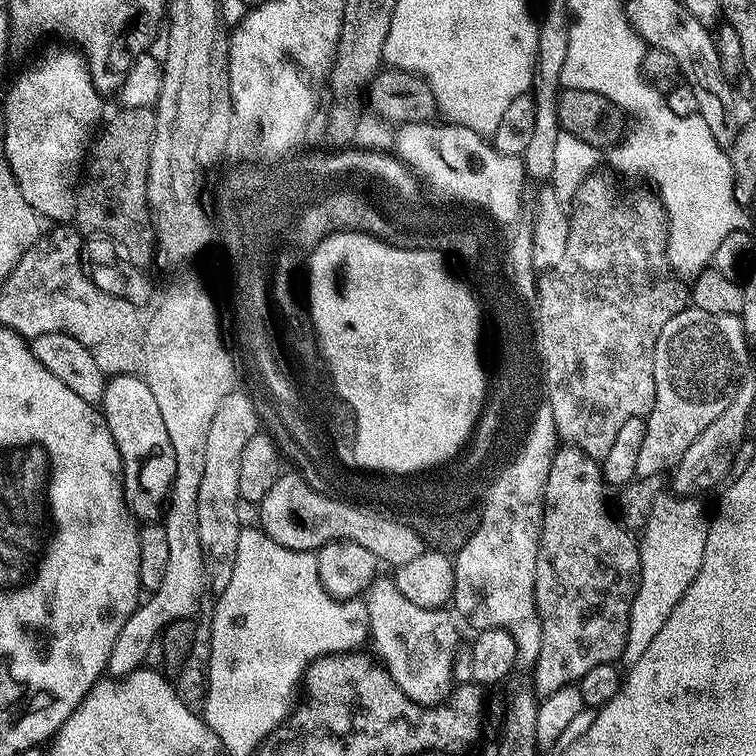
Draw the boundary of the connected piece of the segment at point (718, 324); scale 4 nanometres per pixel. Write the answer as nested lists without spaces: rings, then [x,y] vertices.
[[[691,306],[683,308],[666,326],[662,326],[662,334],[658,334],[658,342],[654,346],[654,406],[646,417],[646,438],[642,438],[642,447],[638,454],[637,476],[650,474],[668,474],[675,469],[676,463],[686,454],[690,442],[730,406],[740,381],[745,379],[748,368],[748,351],[750,345],[744,339],[744,324],[739,316],[726,314],[706,314],[706,310],[698,310]]]

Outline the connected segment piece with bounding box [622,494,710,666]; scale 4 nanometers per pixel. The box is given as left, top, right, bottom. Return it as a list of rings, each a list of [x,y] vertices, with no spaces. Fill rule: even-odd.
[[[674,494],[659,496],[654,502],[654,510],[642,529],[640,546],[640,585],[630,610],[630,626],[622,657],[625,665],[631,666],[642,658],[642,650],[654,642],[654,634],[662,630],[662,622],[670,618],[670,610],[678,606],[682,594],[694,582],[702,566],[702,554],[706,550],[706,534],[709,517],[704,516],[701,501],[696,498],[679,498]]]

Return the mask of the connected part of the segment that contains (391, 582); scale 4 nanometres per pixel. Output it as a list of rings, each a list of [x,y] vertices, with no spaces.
[[[377,578],[366,593],[368,630],[371,643],[376,643],[379,657],[390,678],[410,699],[419,704],[438,704],[447,699],[454,687],[452,663],[456,660],[456,624],[439,608],[414,606],[398,590],[395,579]]]

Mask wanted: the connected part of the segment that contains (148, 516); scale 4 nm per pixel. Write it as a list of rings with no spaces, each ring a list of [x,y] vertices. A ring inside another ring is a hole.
[[[143,375],[114,376],[108,380],[104,391],[102,405],[104,421],[110,426],[110,434],[114,434],[114,446],[118,446],[120,455],[120,471],[124,474],[124,500],[132,515],[140,522],[156,522],[161,519],[166,507],[168,493],[172,491],[174,474],[174,445],[170,443],[170,433],[162,423],[162,413],[158,411],[158,401],[150,391],[150,386],[144,381]]]

